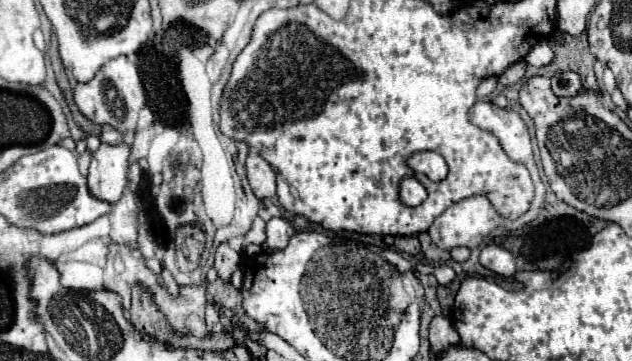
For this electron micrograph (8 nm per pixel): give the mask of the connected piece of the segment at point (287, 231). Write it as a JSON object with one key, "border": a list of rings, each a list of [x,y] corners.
{"border":[[[273,217],[271,221],[267,221],[267,239],[261,245],[263,251],[273,253],[273,251],[281,251],[283,247],[287,247],[291,235],[293,235],[293,227],[287,219],[283,217]]]}

